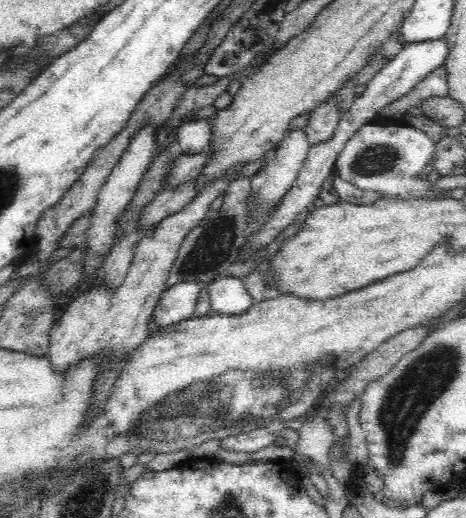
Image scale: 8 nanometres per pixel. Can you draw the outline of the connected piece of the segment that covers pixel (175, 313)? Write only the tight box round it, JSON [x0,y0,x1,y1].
[150,281,200,328]

